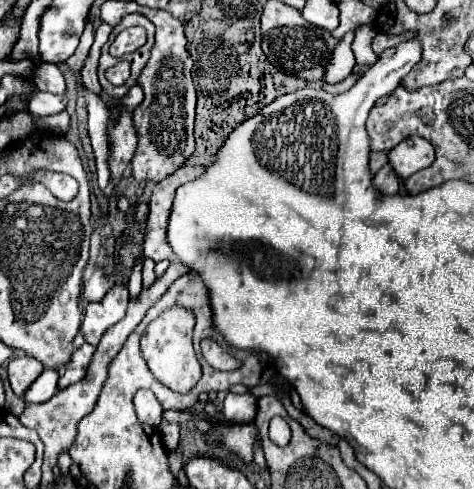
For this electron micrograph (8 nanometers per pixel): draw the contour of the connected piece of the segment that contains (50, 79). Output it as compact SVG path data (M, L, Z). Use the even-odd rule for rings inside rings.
M40 64L34 74L34 82L40 90L50 92L50 94L64 94L66 92L66 82L62 72L58 70L56 64Z

